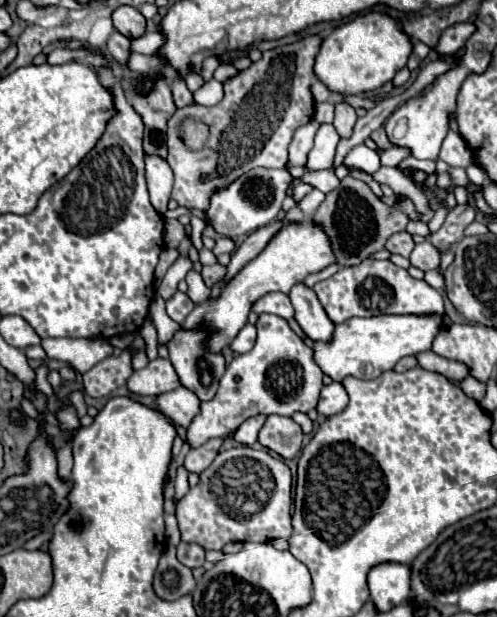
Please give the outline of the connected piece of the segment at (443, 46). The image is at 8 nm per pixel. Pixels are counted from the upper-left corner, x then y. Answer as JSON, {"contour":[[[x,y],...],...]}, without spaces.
{"contour":[[[461,22],[461,24],[455,24],[451,28],[447,28],[443,34],[441,34],[441,40],[439,44],[435,46],[439,50],[439,54],[447,56],[447,54],[455,54],[459,48],[465,46],[465,42],[469,40],[469,36],[477,30],[477,26],[473,22]]]}

